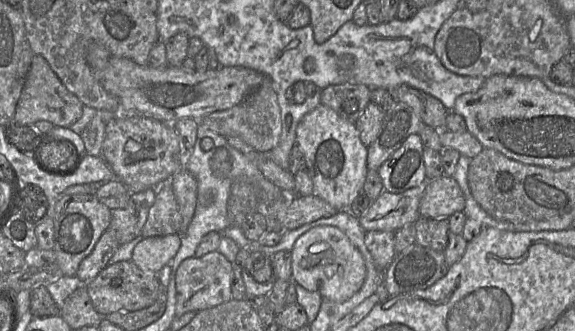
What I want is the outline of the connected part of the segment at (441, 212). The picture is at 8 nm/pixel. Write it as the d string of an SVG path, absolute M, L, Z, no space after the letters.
M452 176L427 180L422 186L420 217L446 218L465 208L465 196Z

